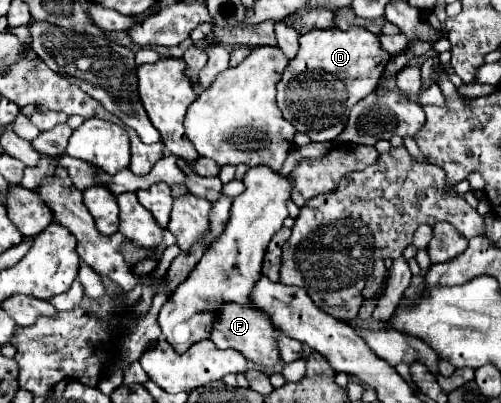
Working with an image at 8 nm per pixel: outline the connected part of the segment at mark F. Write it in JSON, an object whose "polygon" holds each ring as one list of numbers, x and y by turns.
{"polygon":[[227,302,227,306,219,306,219,322,215,322,215,326,211,328,211,340,217,348,233,348,241,352,247,360,267,368,275,366,275,362,279,360,277,334,279,330,273,328,267,314,251,306,235,306,233,302]]}

